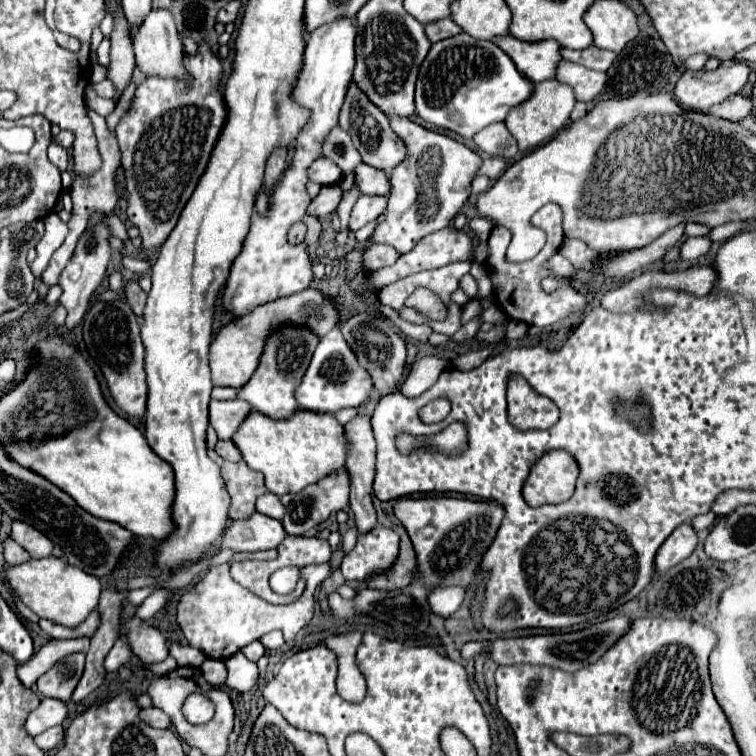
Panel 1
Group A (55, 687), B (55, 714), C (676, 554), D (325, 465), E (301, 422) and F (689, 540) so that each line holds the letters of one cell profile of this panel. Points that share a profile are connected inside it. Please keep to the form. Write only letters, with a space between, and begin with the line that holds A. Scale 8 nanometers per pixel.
A
B
C F
D E

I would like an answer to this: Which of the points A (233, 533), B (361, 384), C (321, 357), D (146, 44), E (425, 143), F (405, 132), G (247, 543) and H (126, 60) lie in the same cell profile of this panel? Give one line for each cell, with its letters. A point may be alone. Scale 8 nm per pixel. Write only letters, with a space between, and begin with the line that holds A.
A G
B C
D
E F
H

